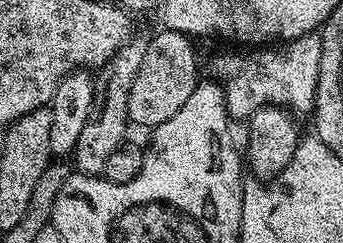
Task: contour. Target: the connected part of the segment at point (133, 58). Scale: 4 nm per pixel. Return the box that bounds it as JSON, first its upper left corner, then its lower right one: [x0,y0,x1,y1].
[74,38,145,176]

